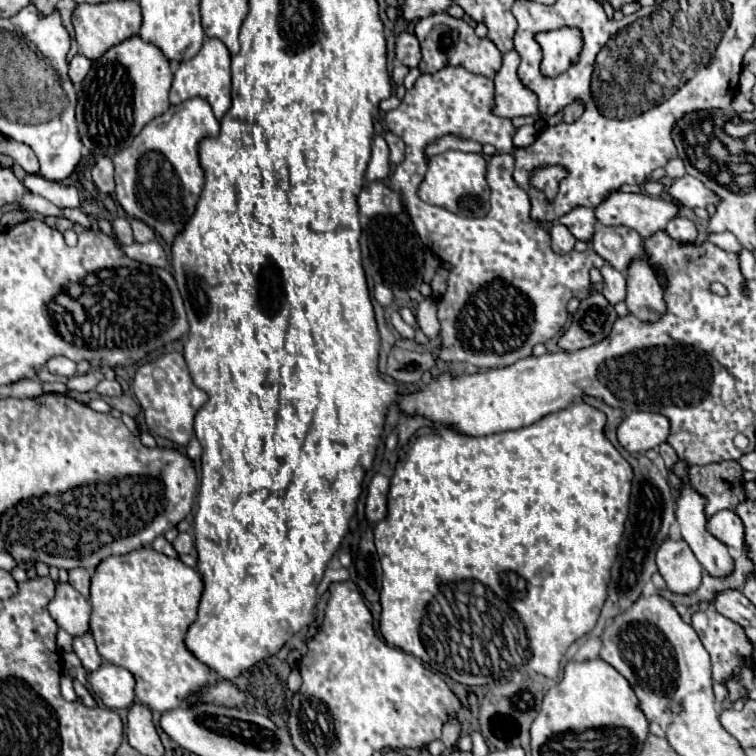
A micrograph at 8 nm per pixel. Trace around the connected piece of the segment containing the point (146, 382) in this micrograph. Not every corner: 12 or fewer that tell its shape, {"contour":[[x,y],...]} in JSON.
{"contour":[[178,351],[134,375],[148,431],[182,447],[208,395]]}

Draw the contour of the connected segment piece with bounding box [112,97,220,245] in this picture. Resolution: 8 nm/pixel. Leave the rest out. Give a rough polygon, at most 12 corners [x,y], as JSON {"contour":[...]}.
{"contour":[[172,105],[114,155],[116,203],[172,245],[220,123]]}

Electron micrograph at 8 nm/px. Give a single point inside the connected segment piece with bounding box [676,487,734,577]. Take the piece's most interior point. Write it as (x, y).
(713, 556)

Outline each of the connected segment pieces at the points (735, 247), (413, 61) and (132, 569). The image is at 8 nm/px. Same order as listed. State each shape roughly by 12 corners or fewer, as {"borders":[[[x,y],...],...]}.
{"borders":[[[712,233],[706,237],[728,253],[742,247],[732,233]],[[416,35],[396,37],[396,59],[418,67],[422,55]],[[144,547],[94,571],[90,631],[164,713],[212,675],[184,645],[202,577]]]}

